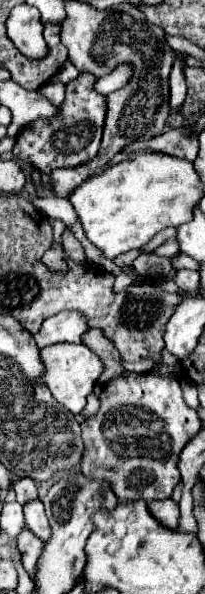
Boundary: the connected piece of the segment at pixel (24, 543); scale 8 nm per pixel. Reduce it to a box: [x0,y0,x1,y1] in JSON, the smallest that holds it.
[17,527,43,577]

